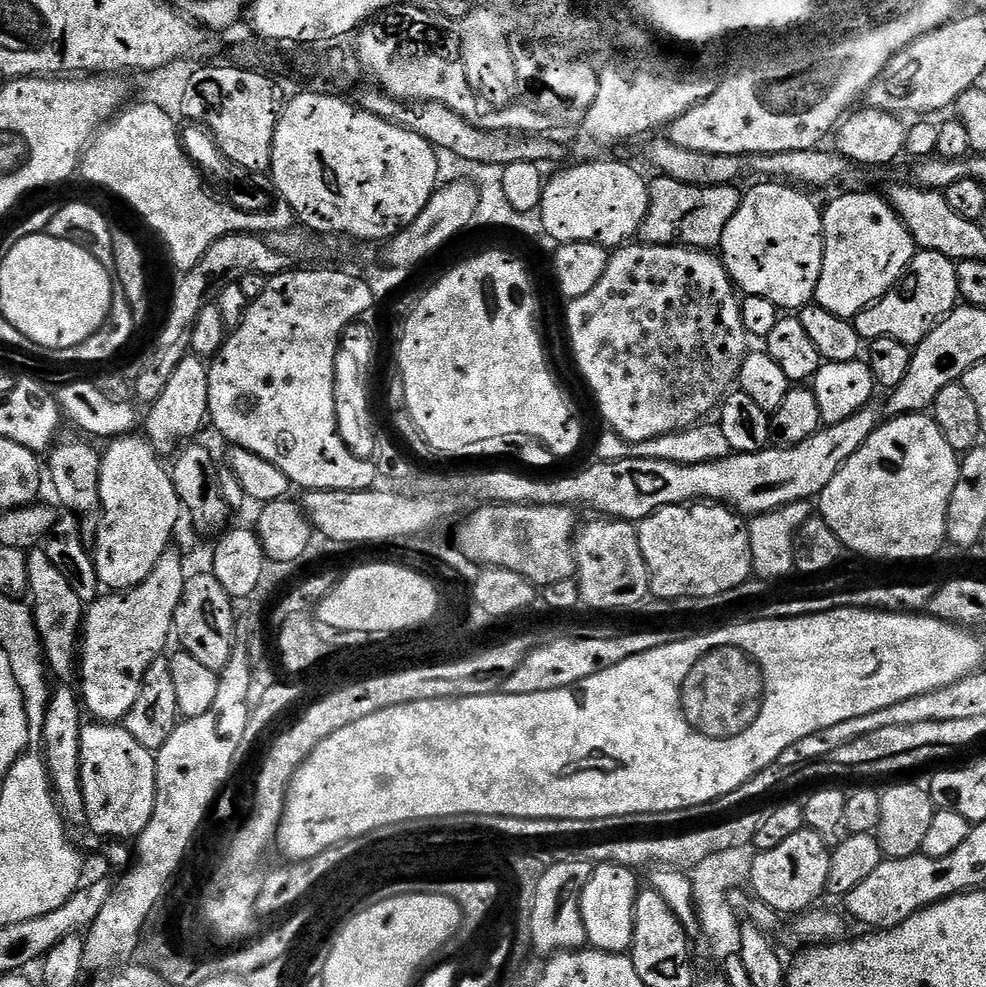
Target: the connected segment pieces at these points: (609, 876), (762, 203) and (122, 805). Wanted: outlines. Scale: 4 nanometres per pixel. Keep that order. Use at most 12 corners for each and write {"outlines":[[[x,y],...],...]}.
{"outlines":[[[595,865],[580,895],[588,944],[632,947],[637,873]],[[756,182],[718,255],[744,296],[813,303],[824,217],[807,191]],[[119,723],[81,730],[87,827],[139,838],[154,814],[154,753]]]}

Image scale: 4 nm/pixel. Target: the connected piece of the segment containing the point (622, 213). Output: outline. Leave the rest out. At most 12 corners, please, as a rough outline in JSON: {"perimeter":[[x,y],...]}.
{"perimeter":[[620,160],[547,177],[539,212],[557,245],[612,250],[639,233],[649,181]]}

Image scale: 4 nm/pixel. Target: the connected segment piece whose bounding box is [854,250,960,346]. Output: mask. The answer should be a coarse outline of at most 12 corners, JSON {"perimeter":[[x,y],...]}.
{"perimeter":[[917,251],[854,317],[861,341],[921,344],[957,307],[957,261]]}

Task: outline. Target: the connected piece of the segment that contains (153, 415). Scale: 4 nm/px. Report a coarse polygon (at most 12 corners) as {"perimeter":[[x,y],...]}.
{"perimeter":[[184,356],[143,417],[171,457],[209,423],[205,357]]}

